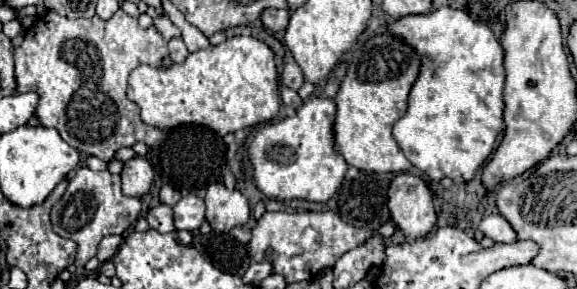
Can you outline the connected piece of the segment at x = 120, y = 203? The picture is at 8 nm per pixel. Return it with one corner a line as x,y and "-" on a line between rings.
78,168
70,174
70,184
64,196
52,208
52,228
58,236
70,238
78,244
76,252
76,268
84,268
84,264
96,256
98,244
104,236
124,234
128,226
132,226
142,212
140,198
124,196
120,190
120,176
106,172
94,172
90,168

